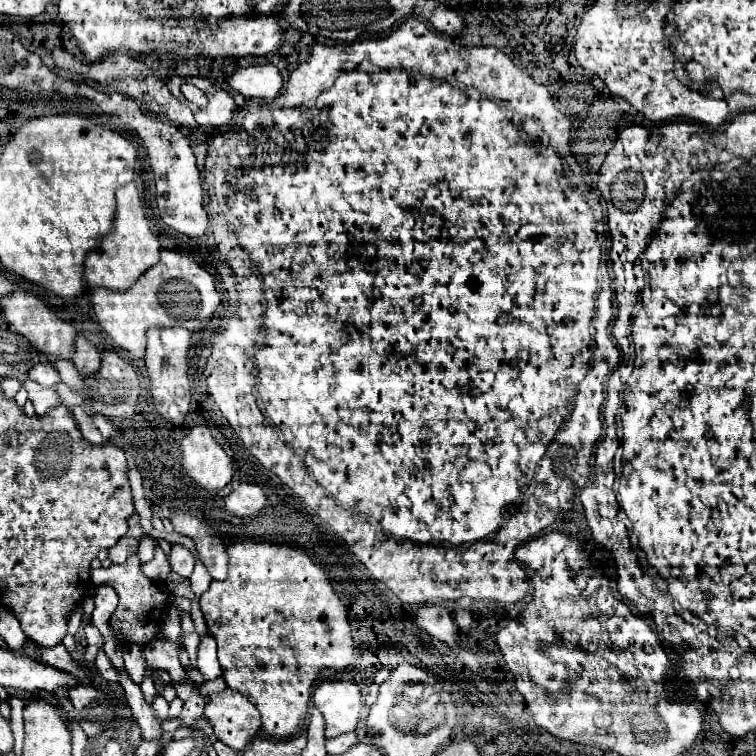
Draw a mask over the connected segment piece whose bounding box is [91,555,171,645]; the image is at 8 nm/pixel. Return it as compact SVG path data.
M131 555L121 565L111 565L109 569L101 567L91 571L91 583L109 583L111 587L115 587L119 595L119 607L111 615L109 627L121 645L149 645L159 637L159 623L165 609L169 607L171 593L163 591L165 585L159 586L159 583L147 579L141 573L141 561L137 555Z

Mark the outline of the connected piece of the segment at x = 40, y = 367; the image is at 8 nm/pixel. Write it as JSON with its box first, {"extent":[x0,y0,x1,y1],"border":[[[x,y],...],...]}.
{"extent":[29,363,61,387],"border":[[[37,363],[37,365],[29,371],[29,379],[37,381],[37,383],[43,385],[43,387],[55,387],[55,385],[61,381],[57,369],[55,369],[51,363]]]}

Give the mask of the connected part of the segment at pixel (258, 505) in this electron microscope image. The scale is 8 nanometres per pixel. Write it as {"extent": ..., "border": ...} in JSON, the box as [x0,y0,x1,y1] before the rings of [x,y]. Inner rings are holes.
{"extent":[225,482,267,517],"border":[[[243,482],[225,498],[225,508],[237,517],[260,511],[267,503],[263,489],[255,483]]]}

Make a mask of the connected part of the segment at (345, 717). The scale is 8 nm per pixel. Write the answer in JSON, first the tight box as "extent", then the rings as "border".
{"extent":[313,679,361,739],"border":[[[337,679],[323,681],[313,693],[313,703],[325,717],[327,739],[357,729],[361,717],[361,691],[357,683]]]}

